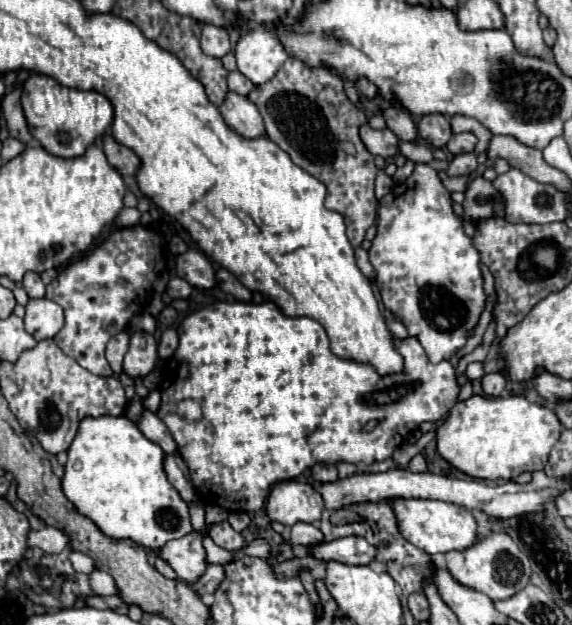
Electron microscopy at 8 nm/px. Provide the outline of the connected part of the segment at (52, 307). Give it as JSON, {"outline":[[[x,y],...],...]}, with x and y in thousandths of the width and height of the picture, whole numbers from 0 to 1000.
{"outline":[[[56,477],[45,486],[45,531],[63,544],[94,541],[112,522],[112,496],[84,477]]]}

